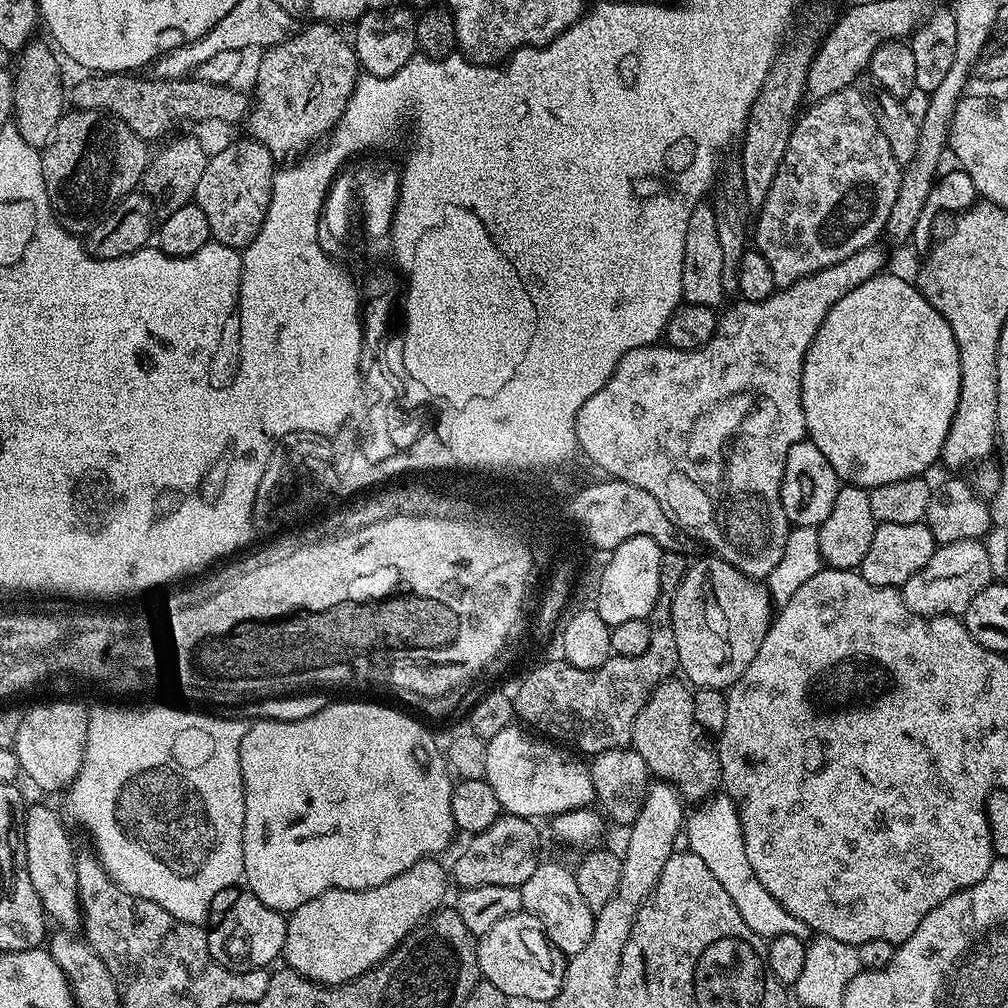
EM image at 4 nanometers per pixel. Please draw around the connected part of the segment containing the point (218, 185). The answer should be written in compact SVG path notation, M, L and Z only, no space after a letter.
M251 138L236 140L221 152L213 151L209 155L206 171L198 181L194 203L202 210L202 214L206 214L206 222L210 222L215 243L239 250L256 240L268 213L272 180L277 171L278 164L271 150Z

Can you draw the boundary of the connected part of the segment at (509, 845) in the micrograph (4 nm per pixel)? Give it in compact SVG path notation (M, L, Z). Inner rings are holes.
M502 814L487 830L475 833L466 848L459 854L450 874L453 883L461 889L477 888L478 886L510 886L517 888L525 884L534 874L540 863L538 842L540 834L531 819Z

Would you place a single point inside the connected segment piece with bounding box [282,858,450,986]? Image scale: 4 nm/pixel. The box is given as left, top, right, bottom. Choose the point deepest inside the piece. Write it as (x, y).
(333, 939)

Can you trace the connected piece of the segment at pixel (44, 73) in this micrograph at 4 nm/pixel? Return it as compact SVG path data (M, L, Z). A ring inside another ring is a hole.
M30 40L20 53L20 72L16 72L13 81L13 115L14 123L26 139L37 150L43 149L52 137L53 131L63 116L66 105L66 90L62 88L60 64L54 56L53 47L40 41Z

